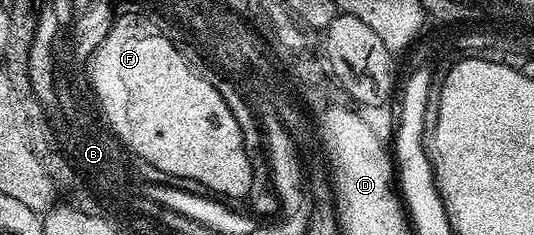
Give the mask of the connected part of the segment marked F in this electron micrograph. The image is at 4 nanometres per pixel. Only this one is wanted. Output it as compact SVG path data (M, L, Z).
M124 26L123 29L116 30L115 36L106 35L103 48L95 54L96 60L96 97L101 100L105 98L103 108L111 120L111 128L117 141L130 155L133 153L133 156L145 161L149 168L155 168L161 174L198 182L199 185L206 186L201 188L222 199L248 199L253 169L251 160L247 160L243 132L240 131L235 116L228 113L219 100L215 100L212 88L205 86L205 81L197 78L181 62L181 58L173 54L173 46L168 46L165 39L155 36L150 30L144 30L142 26Z

